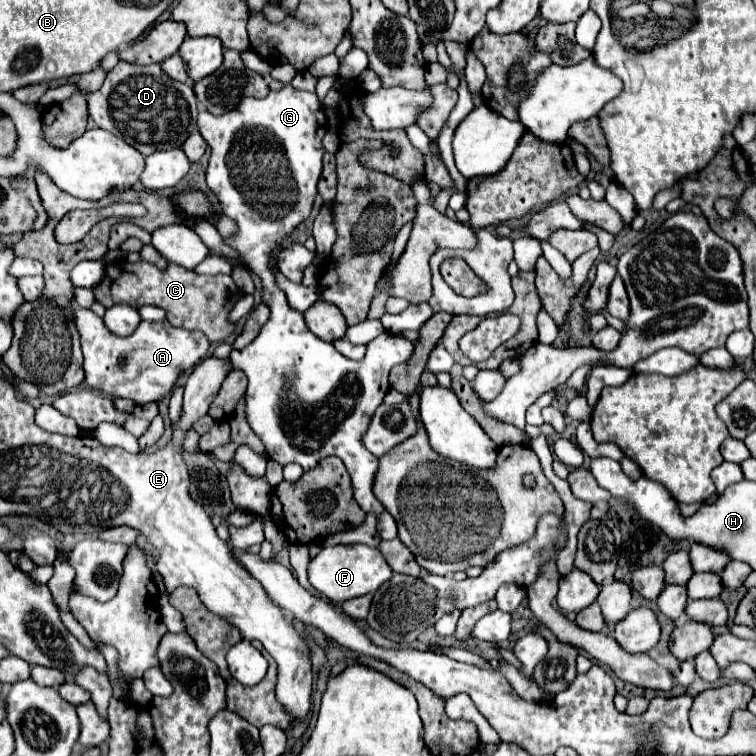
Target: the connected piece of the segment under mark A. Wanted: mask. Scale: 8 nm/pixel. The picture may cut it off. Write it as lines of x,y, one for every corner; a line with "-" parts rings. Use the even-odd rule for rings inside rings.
75,308
75,324
81,334
81,348
85,356
85,380
89,382
87,386
105,392
107,396
135,400
137,404
159,402
165,394
173,390
177,378
185,370
193,368
201,358
205,358
211,346
203,332
173,328
167,320
142,320
137,330
127,338
113,336
105,328
103,320
87,308
-
121,358
125,360
125,366
119,366

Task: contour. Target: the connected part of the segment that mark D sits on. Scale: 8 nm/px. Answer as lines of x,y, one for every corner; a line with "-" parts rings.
121,60
113,70
109,70
103,86
97,92
87,92
85,98
89,106
89,116
95,120
95,124
107,132
113,132
115,136
121,136
121,140
135,146
143,156
149,156
157,150
179,148
197,126
197,100
193,88
183,82
171,80
161,70
161,64
141,66

